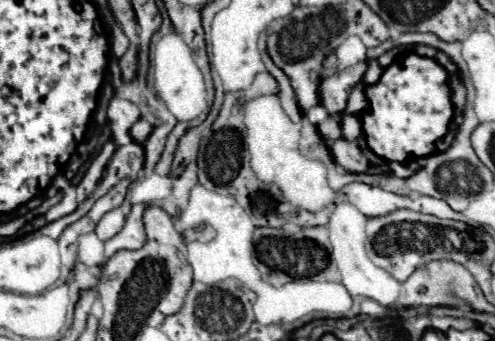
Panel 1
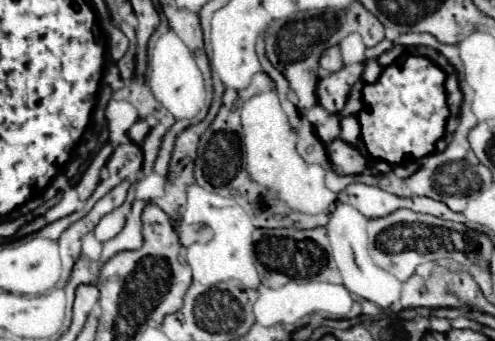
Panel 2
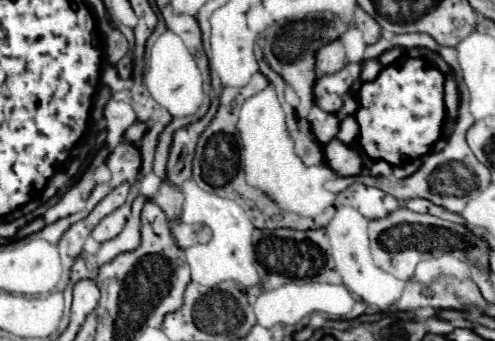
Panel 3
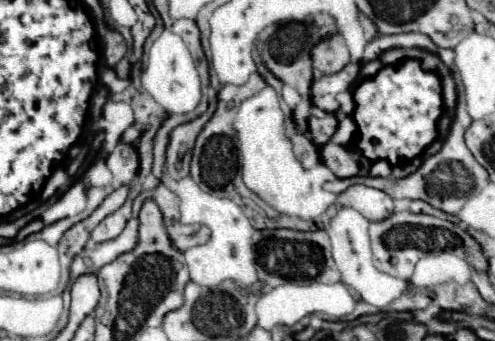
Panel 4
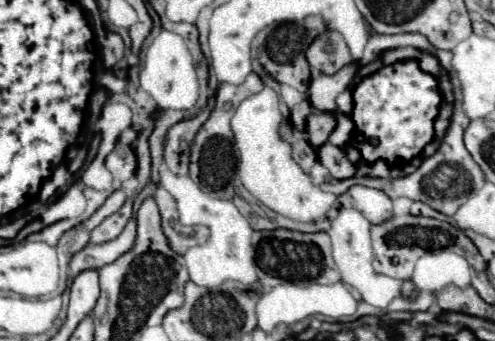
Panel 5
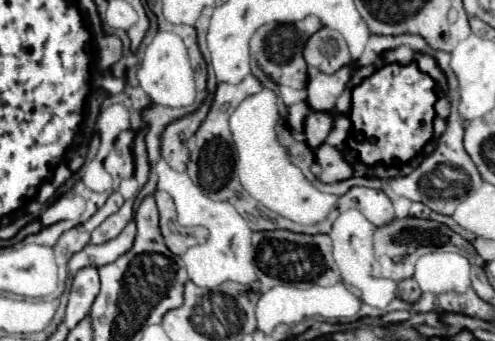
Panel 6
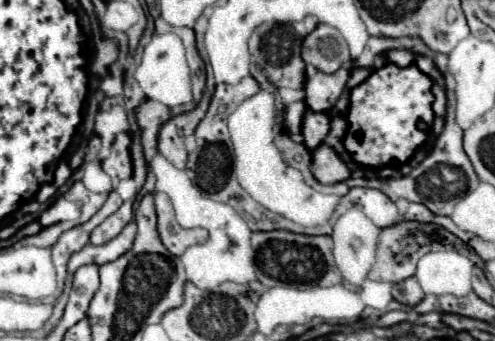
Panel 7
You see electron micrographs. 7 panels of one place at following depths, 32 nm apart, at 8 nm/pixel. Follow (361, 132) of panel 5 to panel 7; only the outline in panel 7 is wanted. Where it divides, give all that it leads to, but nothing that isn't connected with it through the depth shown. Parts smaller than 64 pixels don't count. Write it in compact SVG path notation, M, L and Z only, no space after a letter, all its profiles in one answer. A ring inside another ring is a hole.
M386 64L374 70L350 94L350 108L346 114L350 128L344 138L346 150L358 164L368 168L400 166L408 162L428 140L428 130L432 128L434 120L432 102L432 80L420 72L416 64L406 68Z

